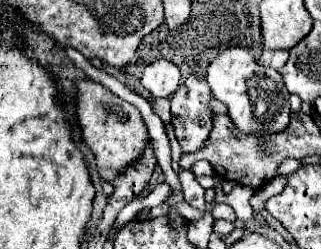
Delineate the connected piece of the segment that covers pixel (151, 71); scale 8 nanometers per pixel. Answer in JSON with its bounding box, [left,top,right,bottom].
[140,60,180,98]

